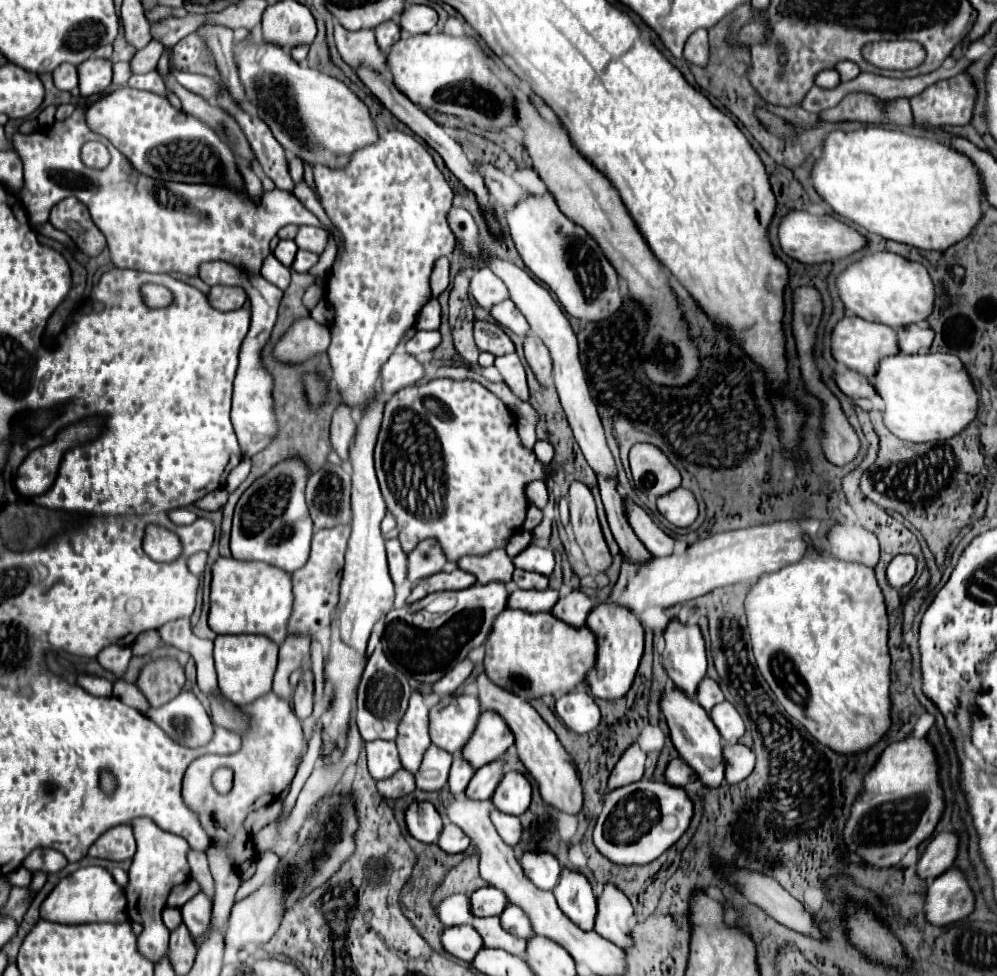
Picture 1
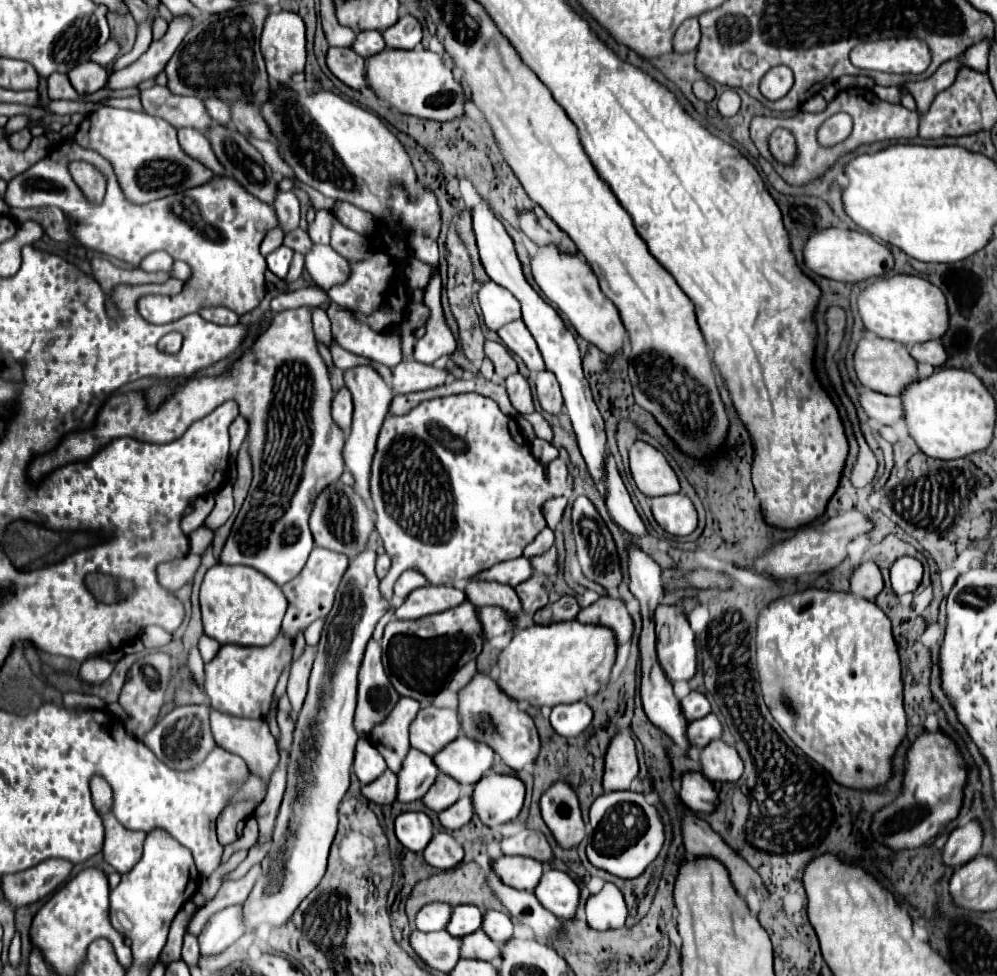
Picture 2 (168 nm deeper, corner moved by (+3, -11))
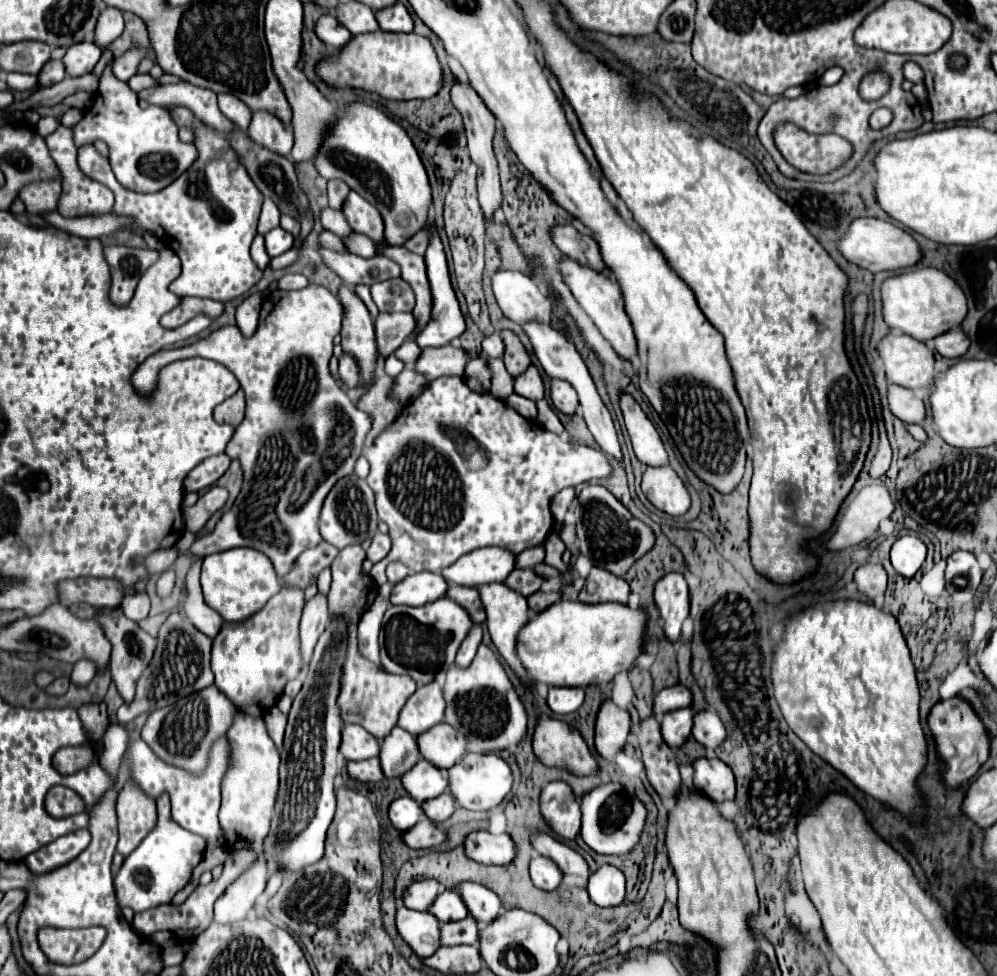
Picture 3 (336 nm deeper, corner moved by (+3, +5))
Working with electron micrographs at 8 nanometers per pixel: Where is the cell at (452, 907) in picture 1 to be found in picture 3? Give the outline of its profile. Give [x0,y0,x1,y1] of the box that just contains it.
[401,880,443,912]

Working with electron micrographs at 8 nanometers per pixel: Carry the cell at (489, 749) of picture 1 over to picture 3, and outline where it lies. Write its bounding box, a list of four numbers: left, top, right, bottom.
[417,722,465,770]

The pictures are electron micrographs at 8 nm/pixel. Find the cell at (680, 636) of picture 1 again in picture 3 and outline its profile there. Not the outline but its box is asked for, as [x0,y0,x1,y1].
[655,572,689,642]

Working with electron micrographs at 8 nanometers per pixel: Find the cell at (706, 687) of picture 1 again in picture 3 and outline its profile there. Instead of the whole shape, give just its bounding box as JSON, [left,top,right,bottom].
[653,686,691,718]

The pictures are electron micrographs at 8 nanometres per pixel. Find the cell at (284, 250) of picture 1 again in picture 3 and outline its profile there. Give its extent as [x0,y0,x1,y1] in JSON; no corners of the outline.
[265,228,293,258]

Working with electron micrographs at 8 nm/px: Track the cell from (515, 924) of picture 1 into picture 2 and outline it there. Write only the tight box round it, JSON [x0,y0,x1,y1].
[481,910,513,944]

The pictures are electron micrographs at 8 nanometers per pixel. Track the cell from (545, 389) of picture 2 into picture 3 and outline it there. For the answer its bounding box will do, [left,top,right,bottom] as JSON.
[551,380,579,414]

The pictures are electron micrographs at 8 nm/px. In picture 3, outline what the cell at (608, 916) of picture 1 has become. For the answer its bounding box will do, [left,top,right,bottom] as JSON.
[587,866,625,906]

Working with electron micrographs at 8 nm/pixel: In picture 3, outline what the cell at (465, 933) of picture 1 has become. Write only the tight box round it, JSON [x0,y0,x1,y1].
[397,908,441,956]

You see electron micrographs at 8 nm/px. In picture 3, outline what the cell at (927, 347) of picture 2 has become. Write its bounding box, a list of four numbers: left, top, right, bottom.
[933,328,969,358]

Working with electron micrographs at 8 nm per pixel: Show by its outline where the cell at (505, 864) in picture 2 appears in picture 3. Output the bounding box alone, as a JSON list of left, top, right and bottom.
[465,830,515,864]

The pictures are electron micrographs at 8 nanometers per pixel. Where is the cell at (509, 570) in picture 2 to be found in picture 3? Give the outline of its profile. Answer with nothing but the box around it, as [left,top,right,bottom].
[441,548,515,588]

